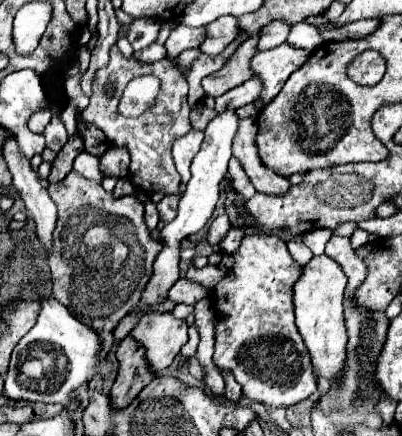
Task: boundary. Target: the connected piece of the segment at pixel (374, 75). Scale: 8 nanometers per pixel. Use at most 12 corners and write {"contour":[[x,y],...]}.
{"contour":[[362,52],[348,68],[358,84],[382,80],[386,62],[378,52]]}

